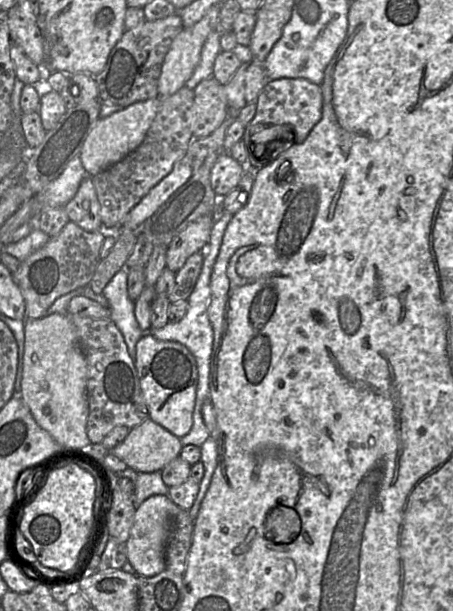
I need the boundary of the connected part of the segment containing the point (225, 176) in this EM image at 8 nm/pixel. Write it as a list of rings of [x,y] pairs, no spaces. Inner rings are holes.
[[[223,152],[212,167],[211,186],[218,195],[224,197],[240,182],[247,166],[237,162],[229,152]]]

